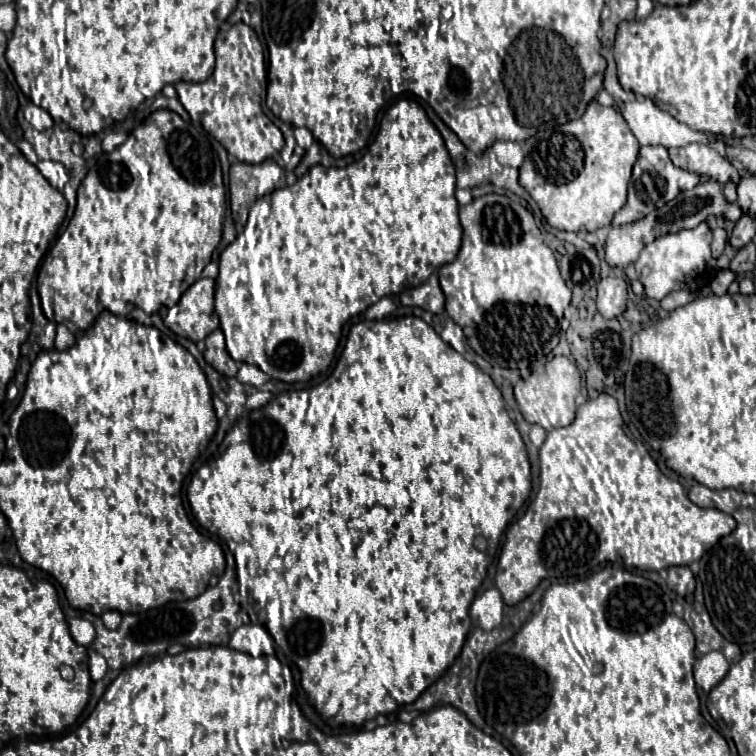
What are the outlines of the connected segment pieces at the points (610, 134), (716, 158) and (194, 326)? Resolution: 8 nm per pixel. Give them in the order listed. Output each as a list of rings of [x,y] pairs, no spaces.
[[[592,101],[582,117],[568,121],[566,125],[554,125],[552,129],[542,129],[540,133],[528,137],[528,141],[524,141],[522,147],[524,147],[524,163],[520,167],[520,185],[538,203],[550,227],[562,231],[580,231],[580,229],[596,231],[600,227],[608,227],[612,217],[624,207],[628,181],[640,145],[634,133],[628,129],[624,117],[614,107],[604,107],[598,101]]]
[[[688,143],[686,147],[668,149],[670,159],[676,167],[698,173],[698,175],[710,175],[712,179],[718,179],[720,183],[726,183],[728,179],[738,183],[740,173],[712,147],[700,145],[700,143]]]
[[[198,279],[164,318],[165,325],[177,336],[202,341],[218,327],[214,313],[214,279]]]

